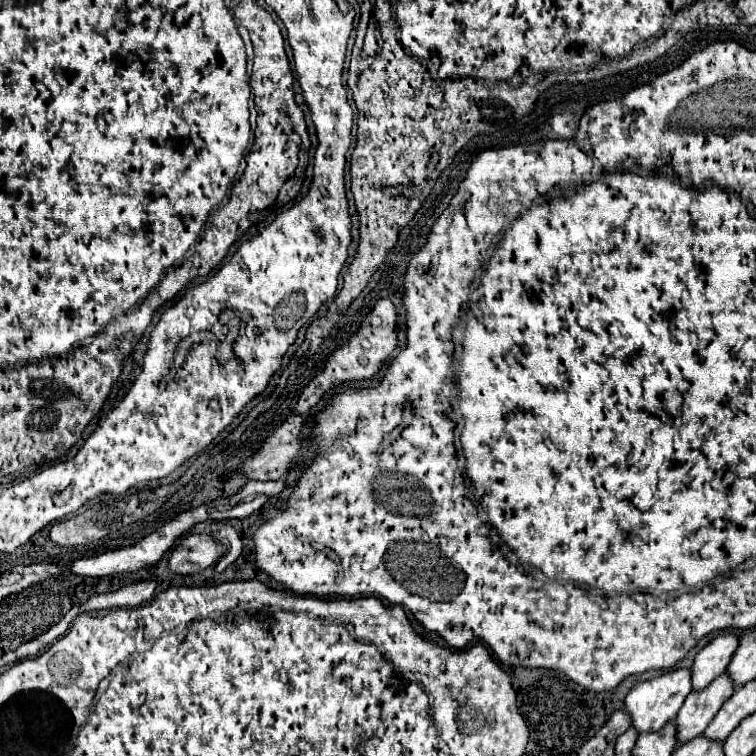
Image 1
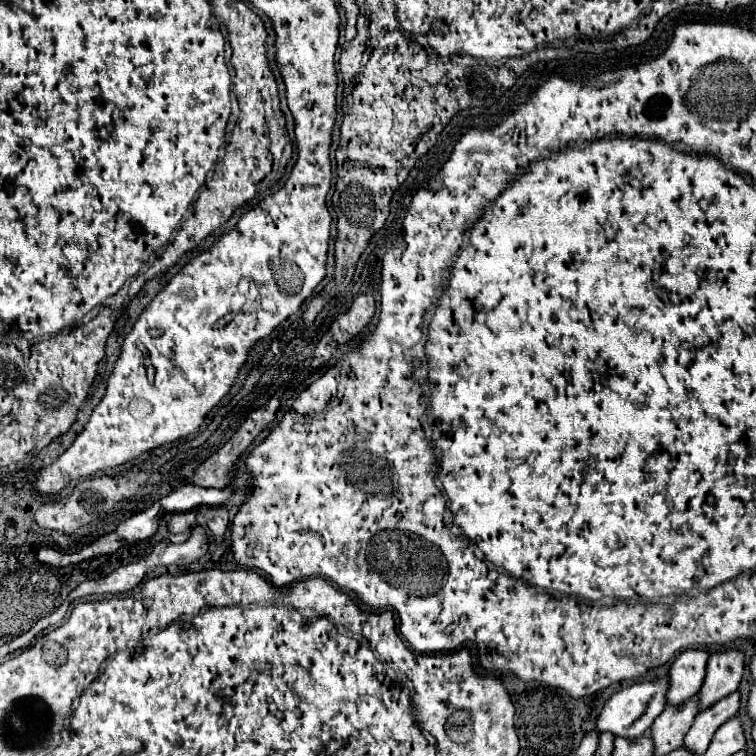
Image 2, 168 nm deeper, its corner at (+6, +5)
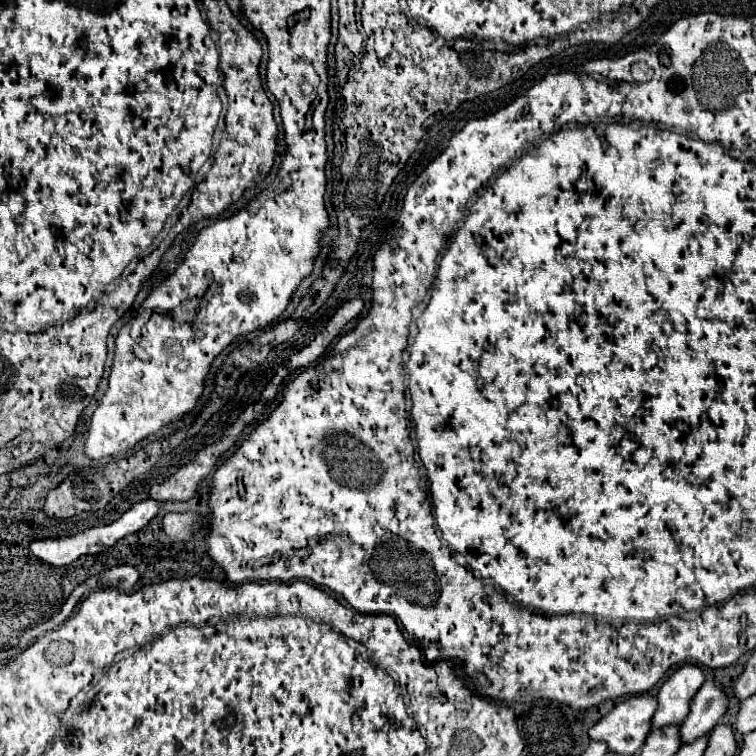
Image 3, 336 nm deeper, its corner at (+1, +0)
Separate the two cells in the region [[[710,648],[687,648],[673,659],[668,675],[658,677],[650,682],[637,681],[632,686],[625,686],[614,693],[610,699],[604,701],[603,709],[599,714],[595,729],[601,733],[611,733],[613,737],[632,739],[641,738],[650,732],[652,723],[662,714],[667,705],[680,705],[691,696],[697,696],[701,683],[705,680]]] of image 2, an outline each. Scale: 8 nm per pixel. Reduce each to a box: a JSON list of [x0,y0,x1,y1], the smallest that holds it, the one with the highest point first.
[[667,648,710,705],[595,675,669,739]]

